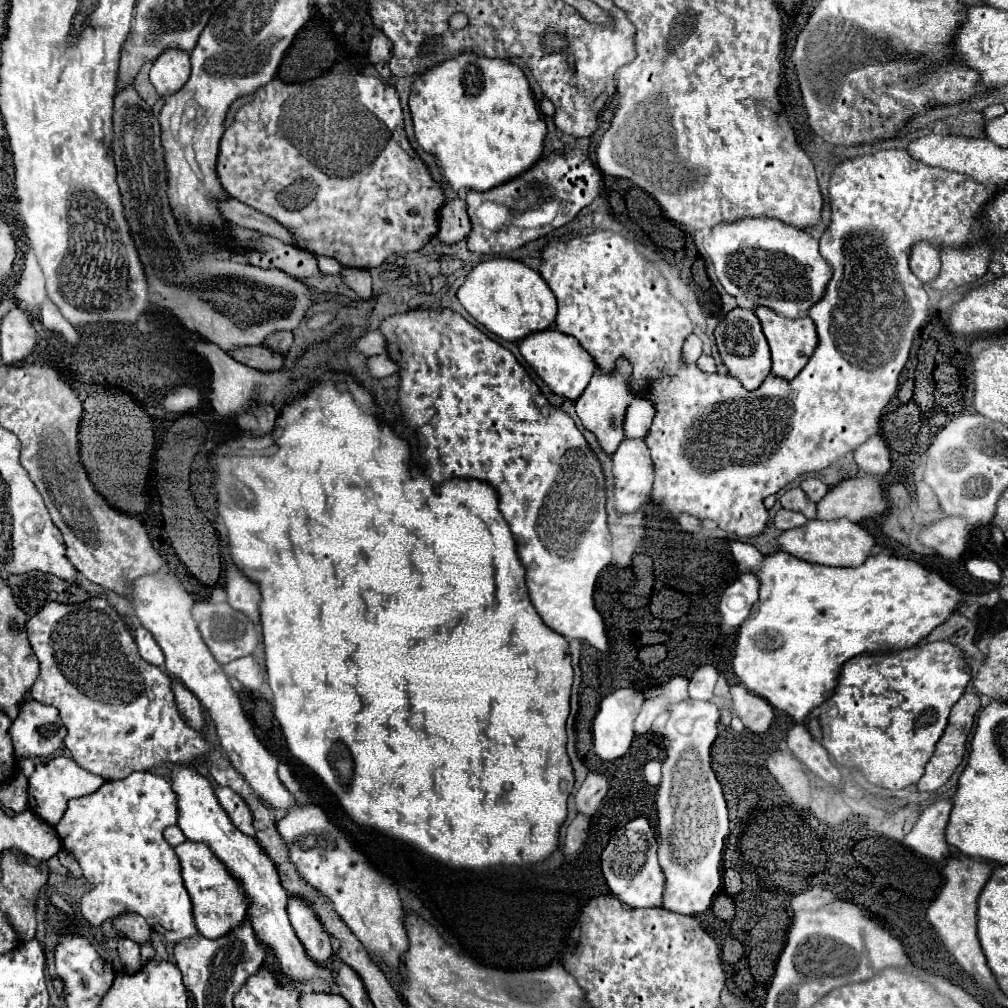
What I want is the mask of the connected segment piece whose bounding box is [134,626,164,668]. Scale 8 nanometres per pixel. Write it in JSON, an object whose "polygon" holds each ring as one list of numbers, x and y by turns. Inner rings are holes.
{"polygon":[[140,626,140,628,134,630,134,640,136,640,138,650,140,650,140,656,144,660,148,660,150,664,158,664,160,668,164,666,164,654,162,654,160,646,156,644,154,636,144,626]]}

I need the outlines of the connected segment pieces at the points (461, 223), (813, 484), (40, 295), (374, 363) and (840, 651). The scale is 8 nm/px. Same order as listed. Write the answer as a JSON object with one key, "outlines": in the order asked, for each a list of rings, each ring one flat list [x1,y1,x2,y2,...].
{"outlines":[[[462,198,446,200,438,212,438,232,434,238,444,244,454,244,468,236,468,228,470,220,466,214,466,202]],[[806,478,806,480,802,480,802,490,808,494,810,500,820,502,826,496,828,486,820,478]],[[32,252,26,254,22,280,16,286,16,298,20,302,30,304,30,306,40,306,46,300,46,294,44,294,44,276,42,276,42,270,40,270,36,258,32,256]],[[380,354,380,356,370,356,368,358,368,362,366,362,366,366,368,366,368,372,370,372,370,376,374,376,374,378,384,378,384,376,392,376,392,374,396,374,396,364,388,358,388,354]],[[730,540,730,550,742,573,756,572,760,576,760,598,738,630,732,662,734,672,752,694,766,698,774,708,790,714,796,722,802,722,816,706,832,696,840,666,846,660,862,652,898,650,918,644,932,632,932,628,944,622,960,602,960,592,940,574,926,570,914,560,894,555,870,556,864,566,856,568,832,568,798,560,786,552,776,552,774,556,764,558,753,545,742,540]]]}

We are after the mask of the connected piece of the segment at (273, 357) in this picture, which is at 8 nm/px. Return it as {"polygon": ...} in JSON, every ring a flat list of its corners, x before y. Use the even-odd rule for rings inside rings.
{"polygon":[[256,346,256,348,240,348,236,352,228,352,232,354,232,358,236,358,238,362,246,364,246,366,252,366,256,370,264,370,264,372,270,372,270,370,280,370,284,366,284,360,286,360,286,354,280,354,280,352,272,352,270,348,266,346]]}

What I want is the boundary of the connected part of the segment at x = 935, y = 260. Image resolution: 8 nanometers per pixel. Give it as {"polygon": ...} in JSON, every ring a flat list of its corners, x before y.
{"polygon":[[926,240,916,242,910,252,910,268,922,282,932,280,940,270,940,248,928,244]]}

